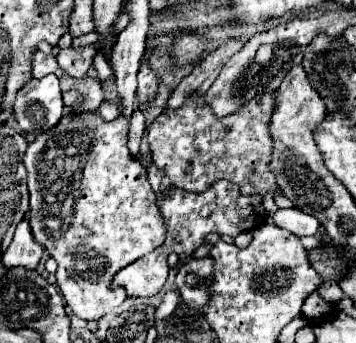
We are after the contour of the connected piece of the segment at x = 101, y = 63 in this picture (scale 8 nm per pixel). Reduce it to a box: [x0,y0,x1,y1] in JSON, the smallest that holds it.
[94,51,112,82]

